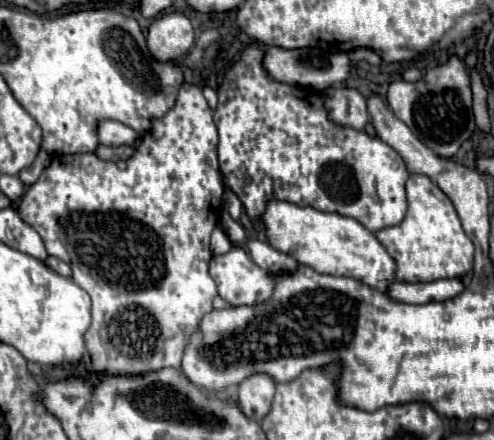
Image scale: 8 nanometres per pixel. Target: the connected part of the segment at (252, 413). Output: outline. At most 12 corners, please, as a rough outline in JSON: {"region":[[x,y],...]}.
{"region":[[253,373],[239,385],[241,411],[261,421],[275,395],[275,379]]}

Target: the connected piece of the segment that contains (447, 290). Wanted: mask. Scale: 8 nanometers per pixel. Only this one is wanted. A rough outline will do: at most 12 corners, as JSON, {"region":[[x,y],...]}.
{"region":[[459,279],[431,283],[393,281],[393,301],[447,301],[463,291]]}

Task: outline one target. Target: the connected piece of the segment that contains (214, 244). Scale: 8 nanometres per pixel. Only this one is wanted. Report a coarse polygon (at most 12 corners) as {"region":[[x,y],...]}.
{"region":[[217,227],[211,235],[215,255],[227,253],[231,245],[223,229]]}

